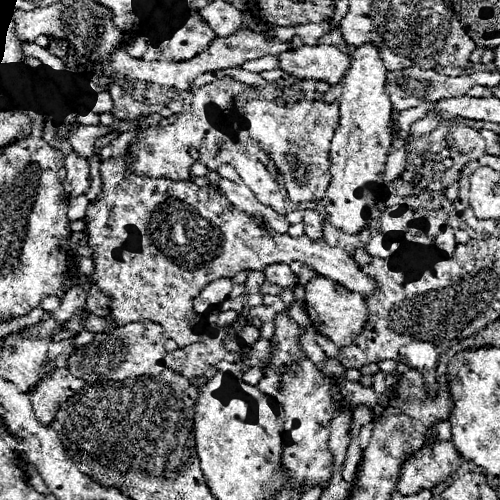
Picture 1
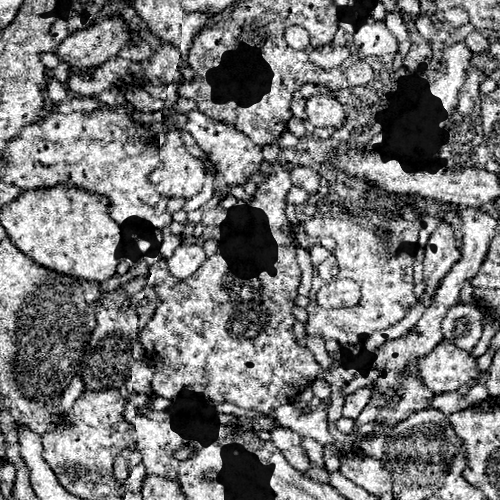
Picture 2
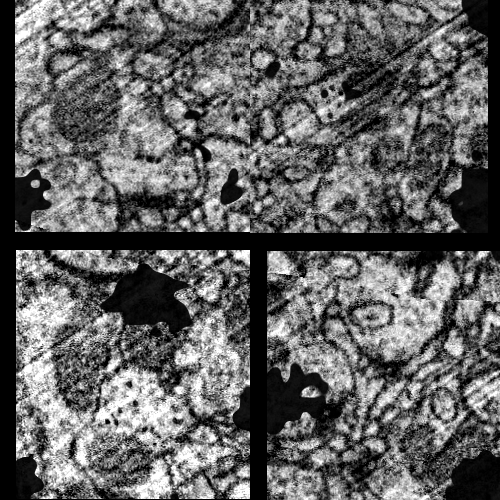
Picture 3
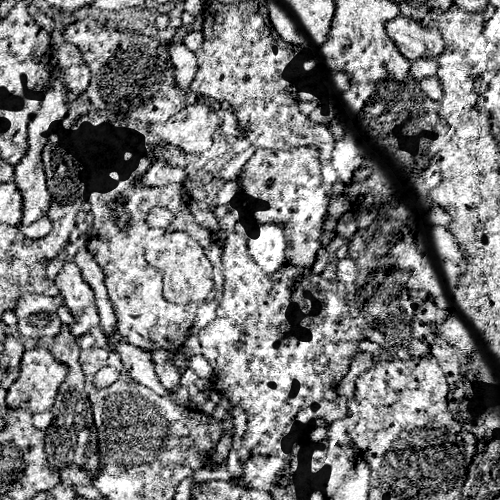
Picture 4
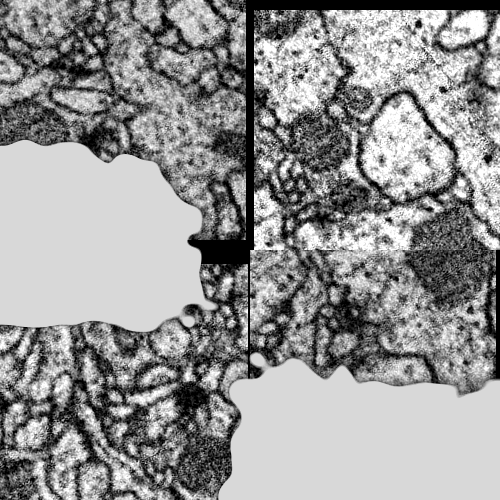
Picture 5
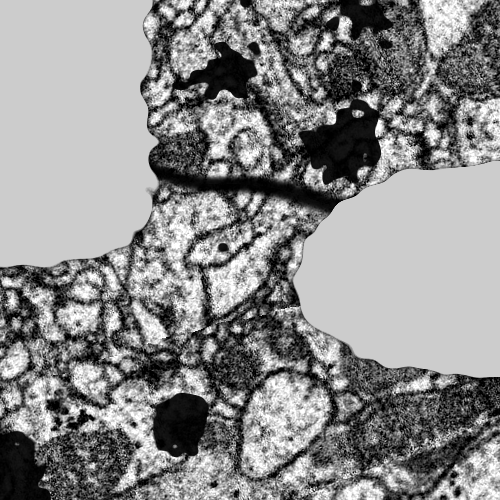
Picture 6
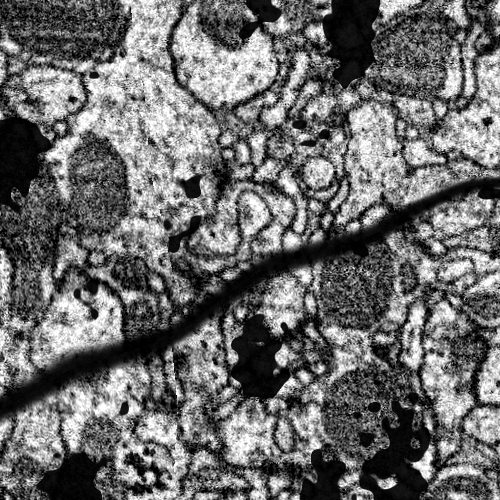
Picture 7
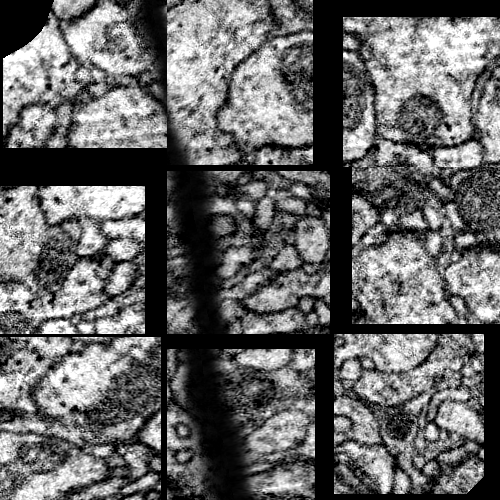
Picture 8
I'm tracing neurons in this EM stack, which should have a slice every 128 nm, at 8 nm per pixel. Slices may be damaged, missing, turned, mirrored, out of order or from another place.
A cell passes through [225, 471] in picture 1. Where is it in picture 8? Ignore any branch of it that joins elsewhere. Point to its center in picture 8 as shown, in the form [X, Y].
[129, 134]

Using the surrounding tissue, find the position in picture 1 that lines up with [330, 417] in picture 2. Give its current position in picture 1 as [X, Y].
[100, 116]

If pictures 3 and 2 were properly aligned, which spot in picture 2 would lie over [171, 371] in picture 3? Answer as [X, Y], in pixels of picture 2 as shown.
[140, 353]

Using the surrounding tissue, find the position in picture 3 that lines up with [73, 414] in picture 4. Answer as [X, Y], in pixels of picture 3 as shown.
[474, 435]

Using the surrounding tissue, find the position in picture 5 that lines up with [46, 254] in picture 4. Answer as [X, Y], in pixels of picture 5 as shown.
[56, 365]

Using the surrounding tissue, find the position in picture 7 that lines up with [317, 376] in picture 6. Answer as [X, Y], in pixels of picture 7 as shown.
[101, 263]

